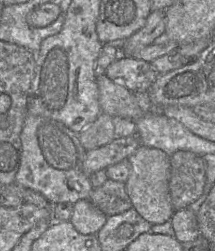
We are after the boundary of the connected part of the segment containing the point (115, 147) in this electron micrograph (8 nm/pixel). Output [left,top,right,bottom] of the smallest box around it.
[82,134,140,179]

